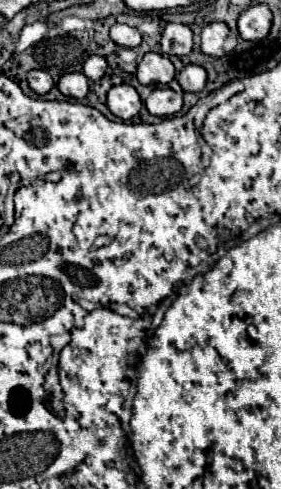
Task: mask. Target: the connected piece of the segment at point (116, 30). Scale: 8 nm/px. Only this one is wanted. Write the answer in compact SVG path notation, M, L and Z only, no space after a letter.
M113 25L111 39L123 47L137 47L141 43L141 33L129 25Z

